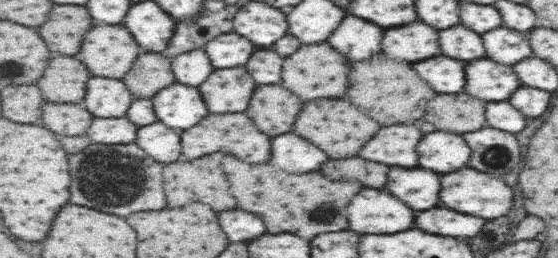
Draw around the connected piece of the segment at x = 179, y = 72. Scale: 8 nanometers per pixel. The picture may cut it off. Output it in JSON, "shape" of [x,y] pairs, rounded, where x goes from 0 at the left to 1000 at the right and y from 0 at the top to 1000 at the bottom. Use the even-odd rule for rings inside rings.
{"shape":[[[346,190],[305,225],[305,260],[317,318],[355,337],[385,267],[366,190]]]}

